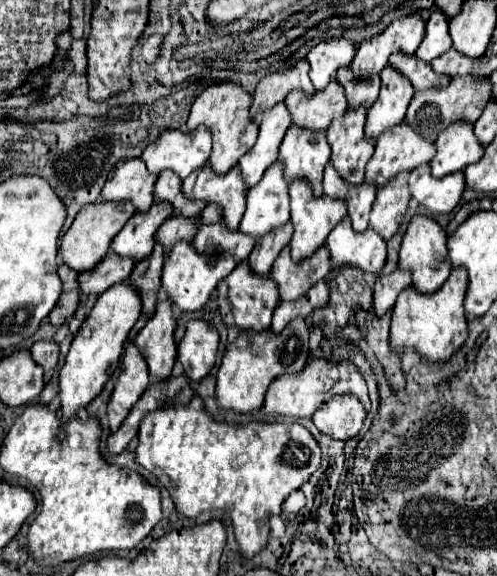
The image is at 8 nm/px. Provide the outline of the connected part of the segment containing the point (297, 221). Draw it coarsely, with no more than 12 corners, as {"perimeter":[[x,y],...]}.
{"perimeter":[[291,183],[291,259],[311,257],[343,221],[345,205]]}

